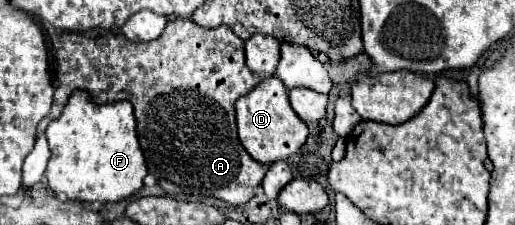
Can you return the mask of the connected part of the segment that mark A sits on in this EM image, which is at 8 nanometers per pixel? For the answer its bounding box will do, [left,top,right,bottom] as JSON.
[38,17,268,205]

